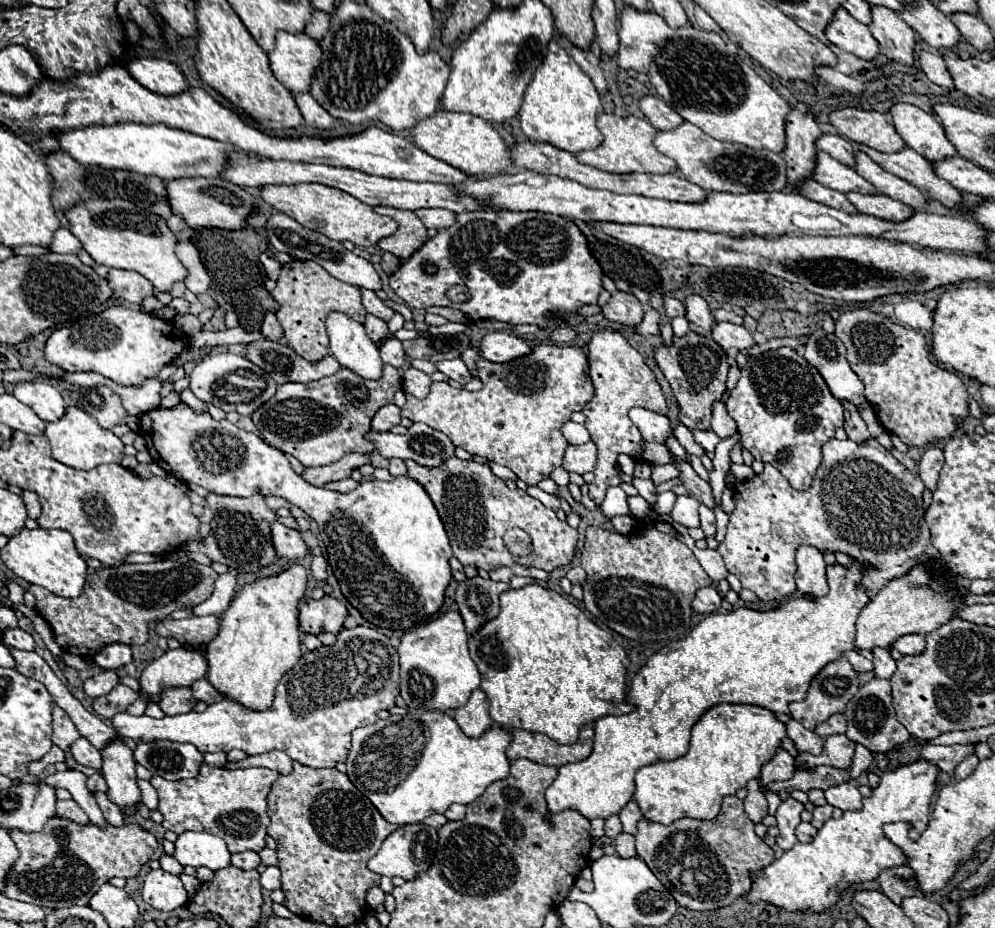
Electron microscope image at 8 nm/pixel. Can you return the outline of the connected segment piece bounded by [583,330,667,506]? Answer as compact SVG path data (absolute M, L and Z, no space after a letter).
M619 330L597 332L587 344L587 350L589 350L589 366L591 366L589 376L595 386L595 398L587 402L583 414L587 416L585 428L589 430L591 440L597 444L597 458L599 458L593 470L595 480L589 484L589 496L599 506L605 500L607 488L621 484L619 470L615 468L617 454L629 454L629 456L639 454L641 434L627 416L629 408L641 406L657 414L667 414L667 404L661 386L655 380L655 374L647 368L643 356L625 340L625 336Z

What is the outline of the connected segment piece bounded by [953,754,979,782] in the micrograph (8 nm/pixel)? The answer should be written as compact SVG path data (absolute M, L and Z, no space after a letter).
M971 754L971 756L967 756L957 768L955 768L955 772L953 772L953 780L955 782L959 782L959 780L963 780L963 778L967 778L973 770L975 770L975 766L979 764L979 758L975 756L975 754Z

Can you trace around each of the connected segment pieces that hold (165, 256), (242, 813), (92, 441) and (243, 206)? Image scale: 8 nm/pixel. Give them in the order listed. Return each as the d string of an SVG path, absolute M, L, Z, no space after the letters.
M113 198L113 200L85 200L81 204L71 206L65 212L69 220L69 230L79 238L87 254L107 268L123 268L143 274L157 290L169 292L171 284L183 280L187 270L175 256L177 236L167 228L165 220L135 206L129 200Z
M203 764L199 776L185 782L169 782L161 776L153 776L149 782L157 790L159 806L157 810L163 814L163 828L175 834L183 834L185 830L209 832L227 842L229 852L255 850L265 848L265 834L269 826L267 816L267 796L271 784L279 774L267 768L245 768L245 770L229 770Z
M69 406L63 414L63 418L47 424L45 428L45 436L51 442L51 450L53 450L53 458L65 466L77 468L77 470L91 470L99 464L109 464L109 462L121 462L123 460L123 448L125 444L121 442L121 438L117 438L111 430L103 428L97 424L97 420L93 416L89 416L87 412L79 410L77 406Z
M179 178L165 182L167 200L173 214L181 216L189 228L223 228L223 230L239 230L255 208L255 200L241 186L231 184L223 178Z

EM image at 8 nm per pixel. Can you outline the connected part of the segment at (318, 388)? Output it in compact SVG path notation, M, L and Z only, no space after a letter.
M385 364L383 376L377 380L365 380L349 368L339 368L333 376L307 384L281 384L277 394L251 414L251 420L271 446L291 454L307 468L333 464L349 452L371 452L371 464L375 468L387 468L387 458L383 458L375 446L363 438L363 434L369 430L373 414L381 406L391 404L397 390L401 390L401 376L393 366Z

